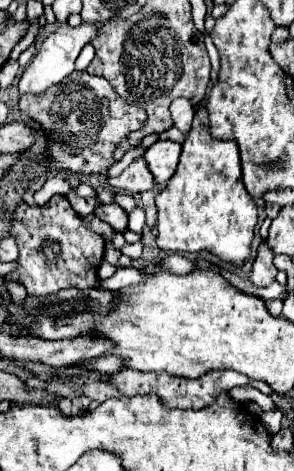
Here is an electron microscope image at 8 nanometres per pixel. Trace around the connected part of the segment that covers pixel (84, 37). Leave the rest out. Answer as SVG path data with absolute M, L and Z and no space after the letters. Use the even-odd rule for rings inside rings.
M82 22L78 28L72 28L68 24L58 26L40 46L38 54L34 56L34 60L28 64L28 68L24 70L22 78L18 83L20 94L40 94L46 88L62 82L66 76L70 76L74 72L74 60L78 58L80 50L90 44L94 38L98 36L98 26L90 24L90 22Z

